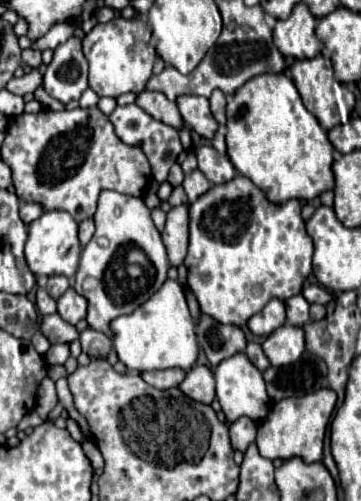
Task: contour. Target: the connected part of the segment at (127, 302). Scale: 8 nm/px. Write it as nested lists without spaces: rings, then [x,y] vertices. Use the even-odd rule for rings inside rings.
[[[103,190],[93,220],[97,230],[91,242],[81,252],[81,262],[75,274],[73,288],[89,302],[87,318],[85,318],[87,324],[93,330],[99,330],[113,338],[115,334],[111,330],[111,322],[119,316],[133,314],[163,286],[163,282],[167,280],[169,260],[165,254],[161,234],[157,232],[151,220],[151,210],[143,204],[143,198],[125,196],[113,190]],[[127,252],[141,252],[143,262],[129,264]],[[87,276],[99,280],[99,286],[95,286],[93,290],[83,290],[83,282]]]

